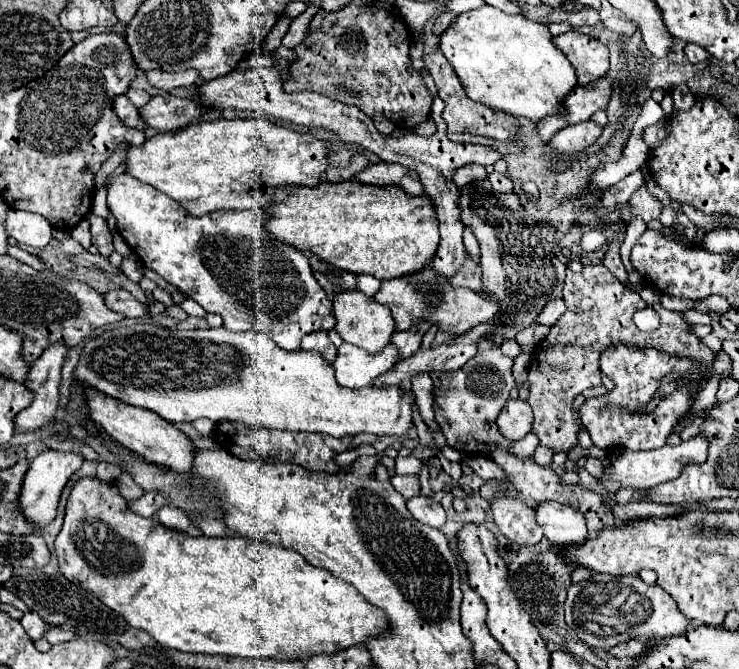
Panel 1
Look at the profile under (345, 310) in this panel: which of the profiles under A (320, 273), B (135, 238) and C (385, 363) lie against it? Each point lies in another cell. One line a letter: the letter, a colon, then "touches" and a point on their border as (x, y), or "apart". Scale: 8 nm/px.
A: touches (343, 290)
B: touches (332, 312)
C: touches (364, 349)

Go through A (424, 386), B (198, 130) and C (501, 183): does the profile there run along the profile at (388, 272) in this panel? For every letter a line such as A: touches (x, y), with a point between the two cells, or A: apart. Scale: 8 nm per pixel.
A: apart
B: touches (304, 185)
C: apart

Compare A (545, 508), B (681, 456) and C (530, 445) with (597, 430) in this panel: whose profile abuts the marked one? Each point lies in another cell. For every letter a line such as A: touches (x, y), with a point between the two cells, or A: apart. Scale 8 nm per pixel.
A: apart
B: touches (639, 450)
C: apart

